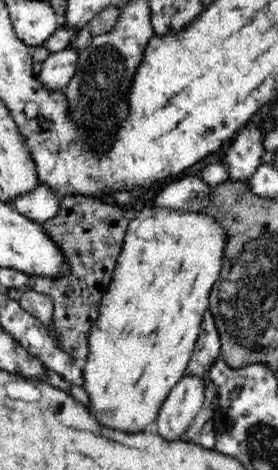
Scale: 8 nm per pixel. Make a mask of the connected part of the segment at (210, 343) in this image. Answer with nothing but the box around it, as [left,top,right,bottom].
[185,308,222,376]

